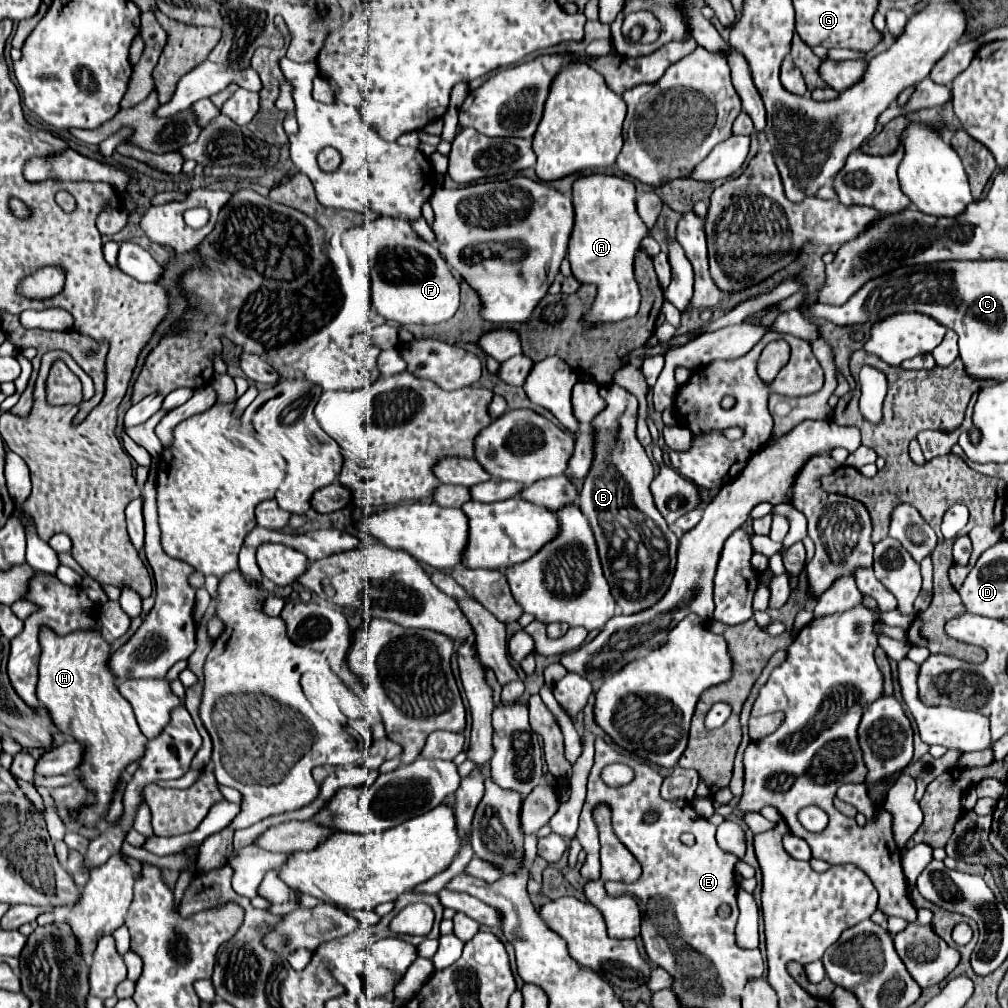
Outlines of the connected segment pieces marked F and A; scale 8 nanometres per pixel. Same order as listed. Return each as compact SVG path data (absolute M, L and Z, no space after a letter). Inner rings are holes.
M379 217L363 227L353 227L339 237L349 259L371 257L371 291L373 309L403 325L435 325L449 321L459 307L459 281L451 273L443 255L423 241L407 221Z
M603 173L581 177L573 183L573 205L575 205L575 227L571 233L569 255L567 255L571 263L571 271L579 283L597 285L597 297L587 315L589 323L614 323L635 317L639 311L641 295L639 295L637 281L633 277L633 259L635 259L635 251L639 249L641 239L647 235L647 227L639 219L639 213L635 207L633 183L623 177L603 175Z

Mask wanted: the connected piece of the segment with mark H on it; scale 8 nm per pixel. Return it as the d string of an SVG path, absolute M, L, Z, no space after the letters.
M49 627L39 629L41 663L37 697L51 713L59 731L69 733L85 745L85 757L79 765L79 777L85 787L95 791L95 801L77 813L83 825L97 825L113 799L113 791L125 767L137 761L147 737L137 727L131 705L117 691L117 677L109 669L109 643L99 629L79 629L67 635L57 635Z

